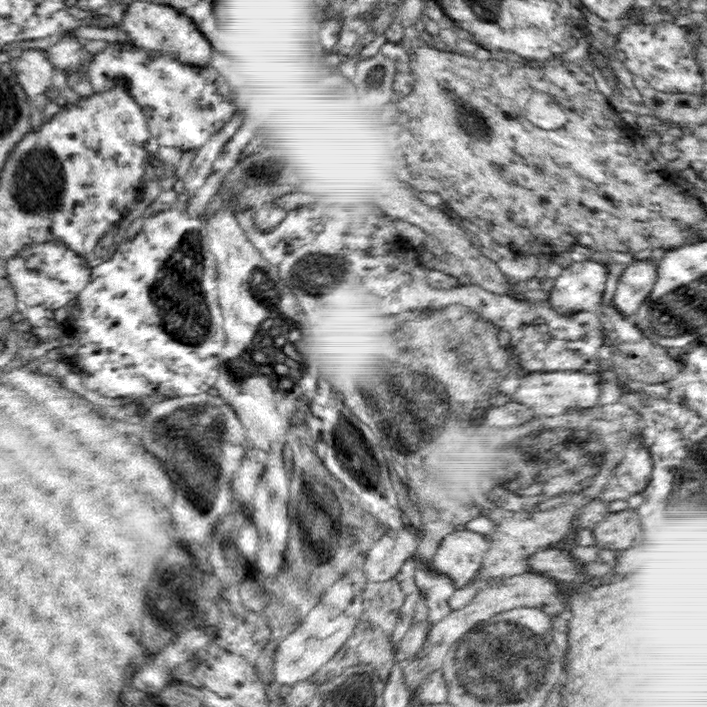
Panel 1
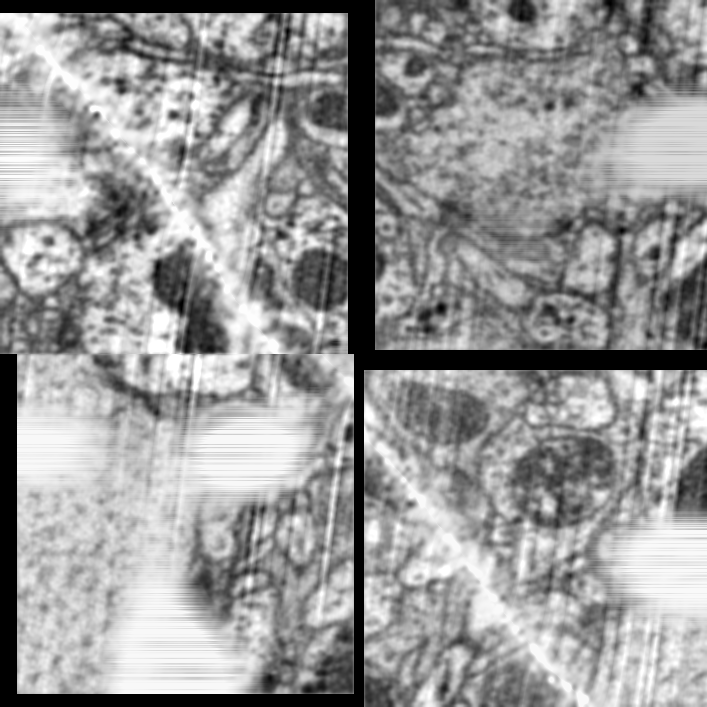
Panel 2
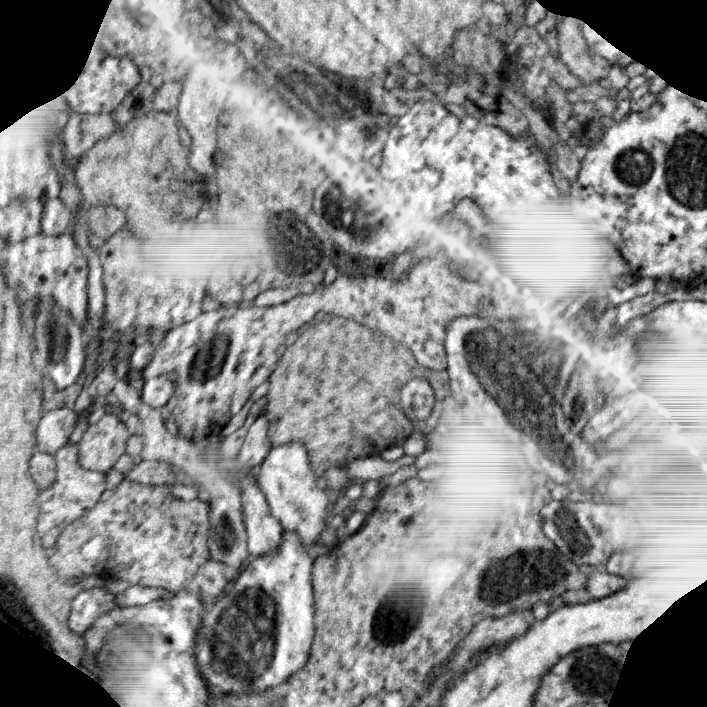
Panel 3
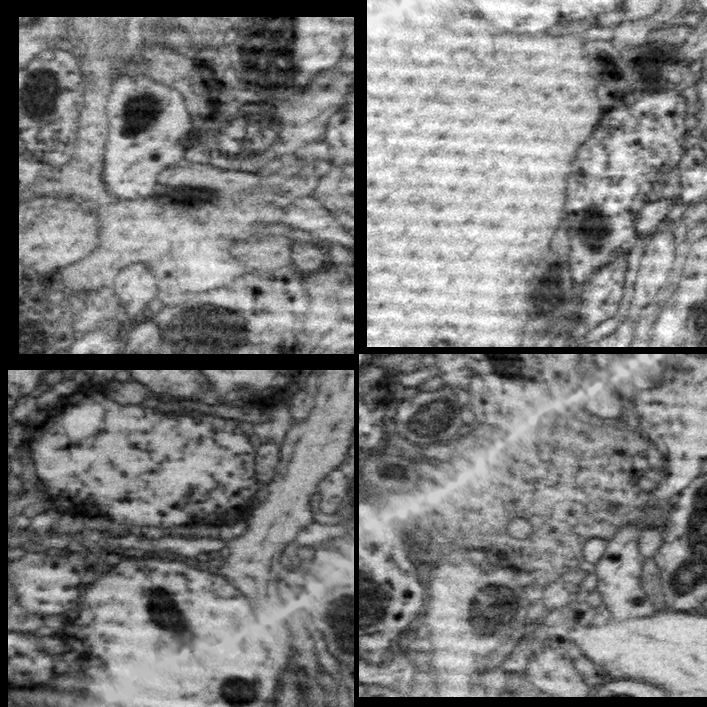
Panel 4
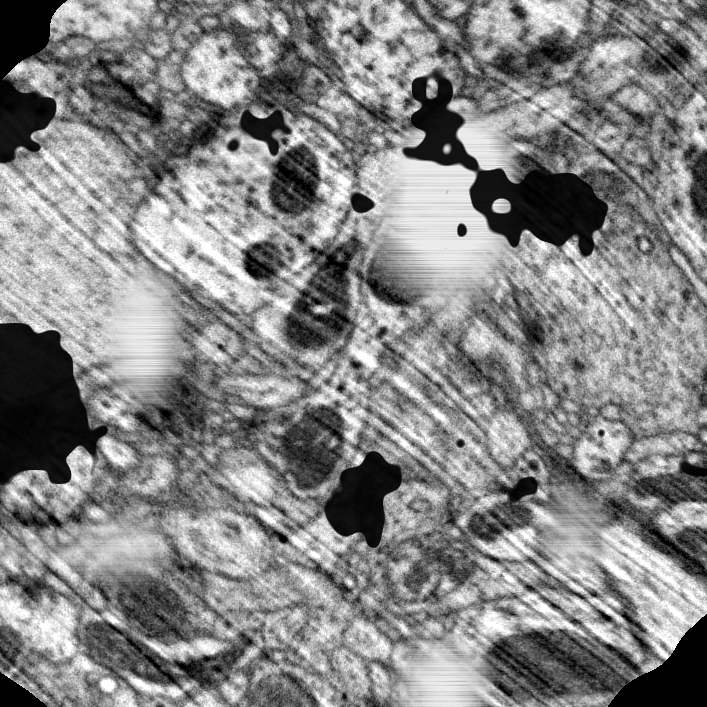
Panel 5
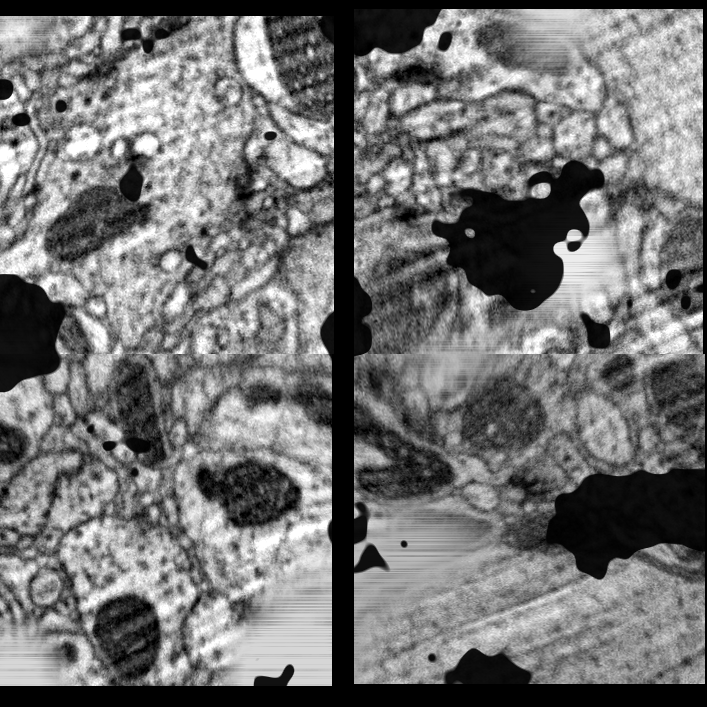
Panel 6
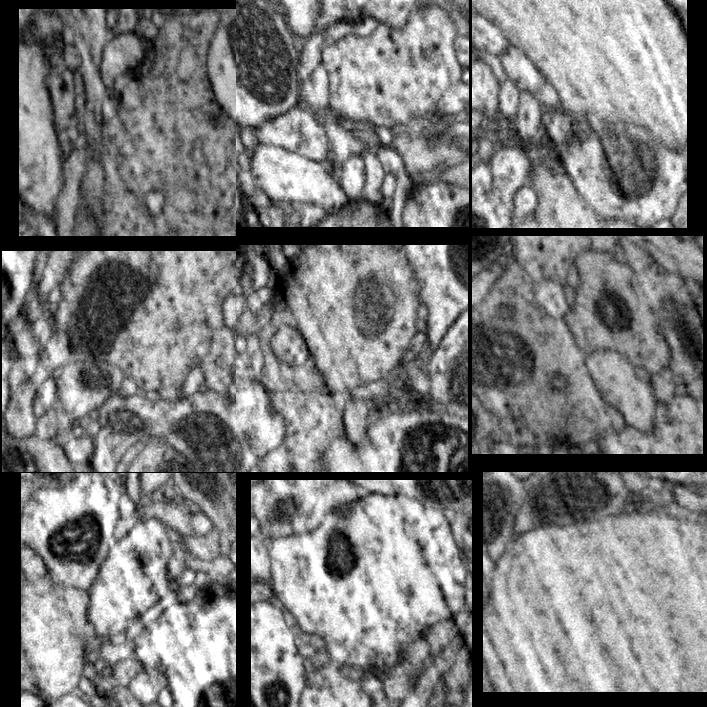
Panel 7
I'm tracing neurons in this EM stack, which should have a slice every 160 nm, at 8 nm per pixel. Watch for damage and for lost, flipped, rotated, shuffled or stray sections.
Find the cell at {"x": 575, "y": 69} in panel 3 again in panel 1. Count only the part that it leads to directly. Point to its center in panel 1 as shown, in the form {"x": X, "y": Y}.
{"x": 0, "y": 306}

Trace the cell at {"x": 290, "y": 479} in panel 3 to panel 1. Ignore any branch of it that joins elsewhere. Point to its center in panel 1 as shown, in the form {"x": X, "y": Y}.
{"x": 580, "y": 289}

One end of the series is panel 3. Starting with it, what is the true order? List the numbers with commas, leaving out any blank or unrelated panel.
3, 7, 6, 1, 2, 5, 4

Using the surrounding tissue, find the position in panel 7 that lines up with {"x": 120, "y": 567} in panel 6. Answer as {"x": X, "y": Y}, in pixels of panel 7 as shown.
{"x": 214, "y": 645}

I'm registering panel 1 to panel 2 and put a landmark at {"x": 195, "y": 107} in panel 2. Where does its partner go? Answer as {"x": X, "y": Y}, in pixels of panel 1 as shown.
{"x": 209, "y": 105}

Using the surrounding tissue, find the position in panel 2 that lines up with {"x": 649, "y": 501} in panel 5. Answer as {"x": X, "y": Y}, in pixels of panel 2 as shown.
{"x": 678, "y": 255}

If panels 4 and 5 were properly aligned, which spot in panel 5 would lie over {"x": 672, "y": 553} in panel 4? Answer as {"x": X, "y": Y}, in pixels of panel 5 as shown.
{"x": 673, "y": 463}

